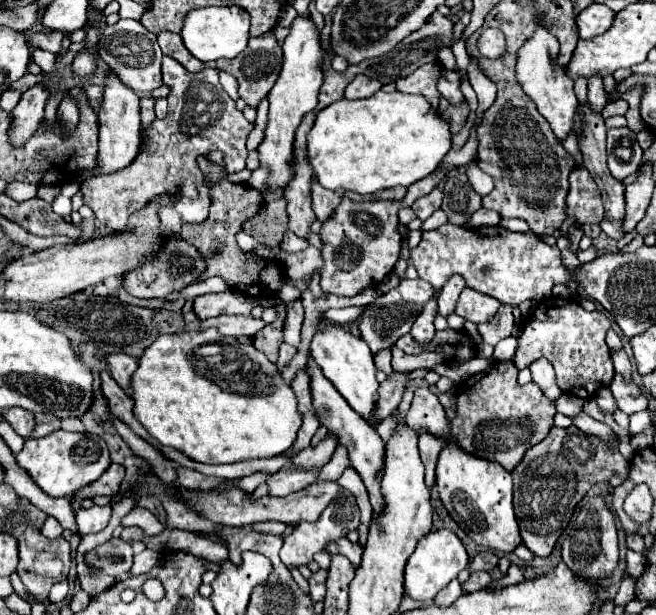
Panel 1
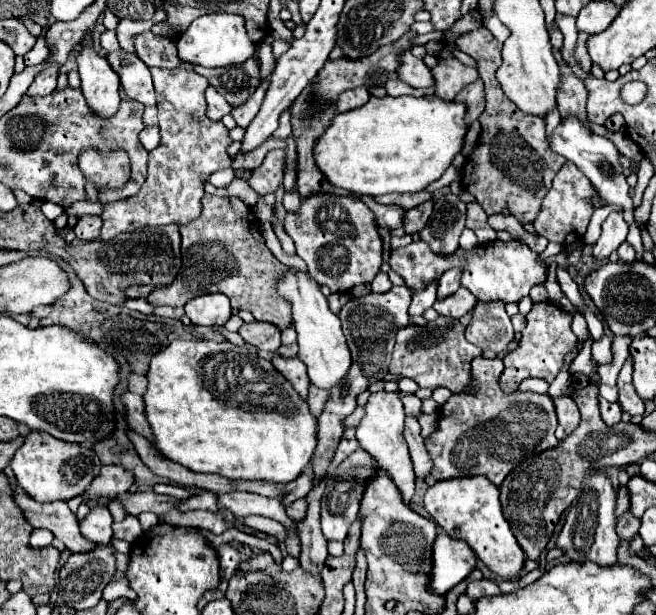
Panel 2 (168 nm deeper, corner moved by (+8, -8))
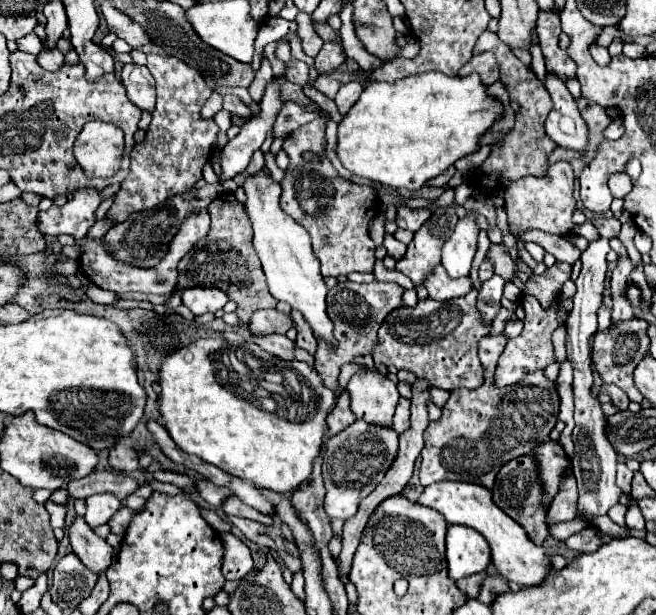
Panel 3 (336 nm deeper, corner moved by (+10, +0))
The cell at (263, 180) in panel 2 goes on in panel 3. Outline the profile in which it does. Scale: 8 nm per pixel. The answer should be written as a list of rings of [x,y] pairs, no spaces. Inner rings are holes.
[[[315,119],[293,131],[283,141],[283,151],[289,155],[291,163],[281,183],[281,209],[289,213],[289,217],[293,217],[299,225],[303,225],[311,235],[313,253],[321,263],[321,275],[339,277],[353,271],[371,273],[375,263],[375,243],[369,237],[367,227],[379,207],[377,193],[371,187],[347,183],[341,179],[329,159],[323,159],[321,163],[303,161],[305,151],[325,151],[325,119]]]

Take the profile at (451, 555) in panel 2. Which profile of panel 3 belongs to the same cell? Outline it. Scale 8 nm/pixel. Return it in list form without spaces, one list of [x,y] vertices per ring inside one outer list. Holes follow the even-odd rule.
[[[449,525],[447,529],[447,563],[449,577],[453,581],[485,571],[491,561],[489,543],[481,537],[481,533],[471,527]]]

